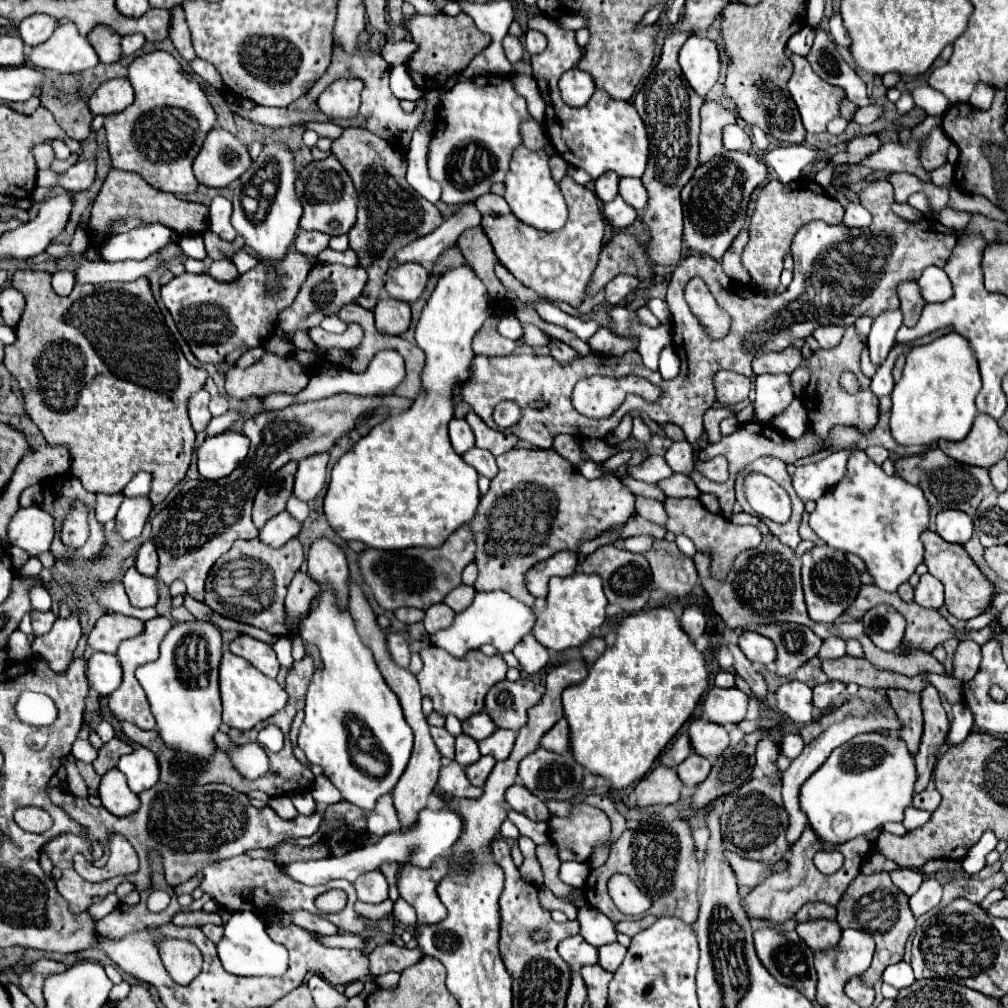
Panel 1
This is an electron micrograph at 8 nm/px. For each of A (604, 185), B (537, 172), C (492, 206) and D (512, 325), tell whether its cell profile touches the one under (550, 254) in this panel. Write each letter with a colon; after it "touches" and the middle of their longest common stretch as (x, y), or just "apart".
A: touches (597, 196)
B: touches (543, 229)
C: touches (495, 214)
D: apart

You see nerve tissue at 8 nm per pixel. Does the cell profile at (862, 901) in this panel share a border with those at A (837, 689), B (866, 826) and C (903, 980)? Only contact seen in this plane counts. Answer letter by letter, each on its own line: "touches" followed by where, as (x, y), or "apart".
A: apart
B: apart
C: touches (888, 966)

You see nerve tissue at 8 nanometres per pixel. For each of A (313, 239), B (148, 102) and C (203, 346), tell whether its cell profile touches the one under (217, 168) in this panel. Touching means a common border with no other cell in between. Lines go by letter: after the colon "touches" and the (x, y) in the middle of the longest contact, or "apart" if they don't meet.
A: apart
B: touches (197, 154)
C: apart

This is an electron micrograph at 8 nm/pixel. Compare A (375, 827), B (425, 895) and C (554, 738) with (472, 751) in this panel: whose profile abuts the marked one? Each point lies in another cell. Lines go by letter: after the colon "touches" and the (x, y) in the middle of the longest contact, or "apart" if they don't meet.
A: apart
B: apart
C: apart

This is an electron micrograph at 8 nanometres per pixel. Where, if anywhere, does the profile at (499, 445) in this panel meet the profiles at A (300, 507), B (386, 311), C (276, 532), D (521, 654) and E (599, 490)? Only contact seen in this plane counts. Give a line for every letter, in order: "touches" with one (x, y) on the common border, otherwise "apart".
A: apart
B: apart
C: apart
D: apart
E: touches (506, 452)

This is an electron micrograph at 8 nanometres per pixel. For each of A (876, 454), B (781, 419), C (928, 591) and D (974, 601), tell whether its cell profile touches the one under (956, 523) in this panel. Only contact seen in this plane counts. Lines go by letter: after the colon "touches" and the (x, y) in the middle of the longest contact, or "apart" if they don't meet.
A: apart
B: apart
C: apart
D: touches (947, 541)

